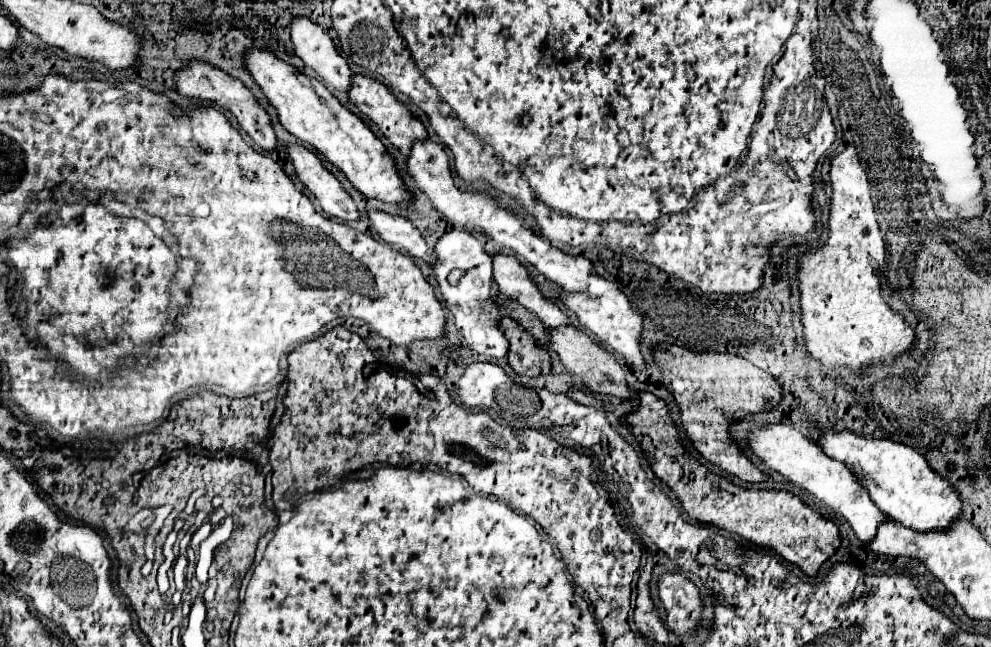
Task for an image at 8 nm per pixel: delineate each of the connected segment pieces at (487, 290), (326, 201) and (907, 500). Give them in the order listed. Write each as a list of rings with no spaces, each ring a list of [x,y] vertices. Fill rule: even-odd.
[[[448,230],[436,242],[436,254],[438,254],[438,260],[434,266],[434,274],[440,284],[440,292],[446,298],[446,304],[456,318],[456,326],[460,334],[466,338],[468,346],[474,352],[490,356],[494,360],[506,358],[510,344],[498,326],[502,320],[502,314],[492,296],[492,256],[484,252],[480,240],[476,240],[472,234],[462,230]],[[454,268],[464,270],[464,276],[460,278],[458,286],[450,286],[448,282],[448,274]]]
[[[290,146],[288,154],[296,166],[298,178],[318,198],[318,204],[328,216],[334,216],[340,220],[362,218],[352,196],[340,186],[338,178],[322,164],[322,160],[314,152],[302,146]]]
[[[822,430],[822,436],[816,440],[820,448],[830,454],[834,460],[844,462],[852,468],[854,476],[868,488],[870,498],[886,516],[898,520],[902,526],[914,532],[944,532],[960,518],[962,498],[960,492],[934,472],[926,458],[920,456],[914,448],[892,442],[892,440],[870,440],[856,436],[850,430]]]

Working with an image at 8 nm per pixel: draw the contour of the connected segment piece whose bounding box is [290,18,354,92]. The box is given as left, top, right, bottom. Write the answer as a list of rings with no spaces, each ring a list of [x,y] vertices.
[[[296,18],[290,26],[292,44],[296,56],[300,56],[306,68],[314,70],[328,86],[348,92],[354,72],[348,62],[336,52],[336,46],[328,32],[310,18]]]

